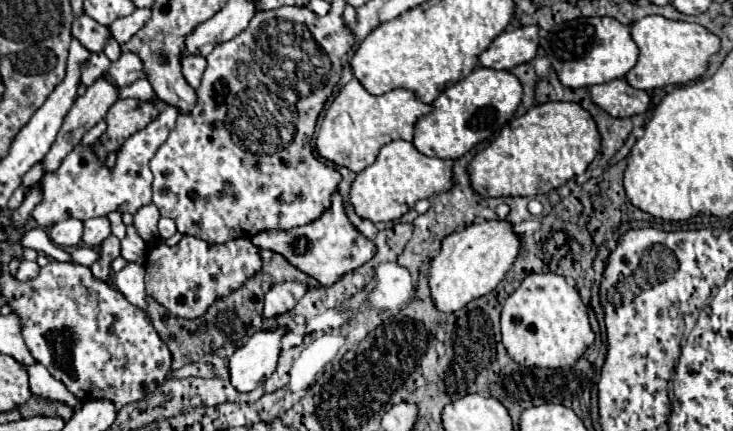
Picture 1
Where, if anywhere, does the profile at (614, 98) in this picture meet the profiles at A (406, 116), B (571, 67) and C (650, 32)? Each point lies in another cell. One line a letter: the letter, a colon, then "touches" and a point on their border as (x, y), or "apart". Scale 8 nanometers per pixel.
A: apart
B: touches (604, 82)
C: touches (634, 87)

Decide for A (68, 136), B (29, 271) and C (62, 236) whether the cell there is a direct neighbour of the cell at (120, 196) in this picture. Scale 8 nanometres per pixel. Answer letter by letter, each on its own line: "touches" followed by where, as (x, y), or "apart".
A: touches (61, 161)
B: apart
C: touches (67, 219)

